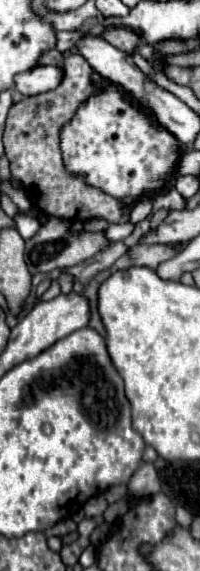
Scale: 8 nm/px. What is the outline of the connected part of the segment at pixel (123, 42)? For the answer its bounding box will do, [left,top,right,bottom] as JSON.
[102,28,140,54]

